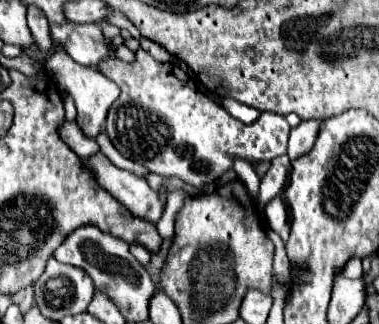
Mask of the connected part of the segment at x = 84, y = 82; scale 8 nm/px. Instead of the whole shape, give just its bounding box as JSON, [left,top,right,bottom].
[45,44,119,136]

